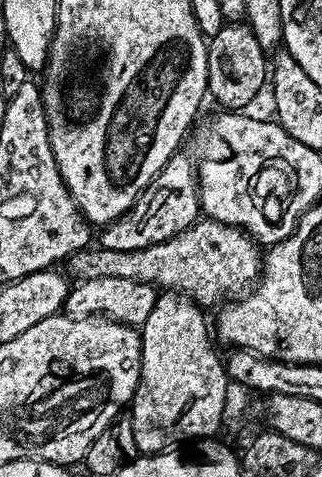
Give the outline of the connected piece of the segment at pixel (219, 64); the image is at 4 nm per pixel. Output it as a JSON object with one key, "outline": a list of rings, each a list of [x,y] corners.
{"outline":[[[224,23],[221,31],[217,31],[217,35],[213,35],[209,39],[207,47],[209,55],[209,63],[211,64],[211,74],[207,80],[207,92],[215,101],[227,111],[243,111],[248,107],[247,104],[258,95],[264,92],[265,86],[269,81],[269,53],[261,47],[261,43],[257,43],[257,35],[253,35],[250,25],[246,23]]]}

